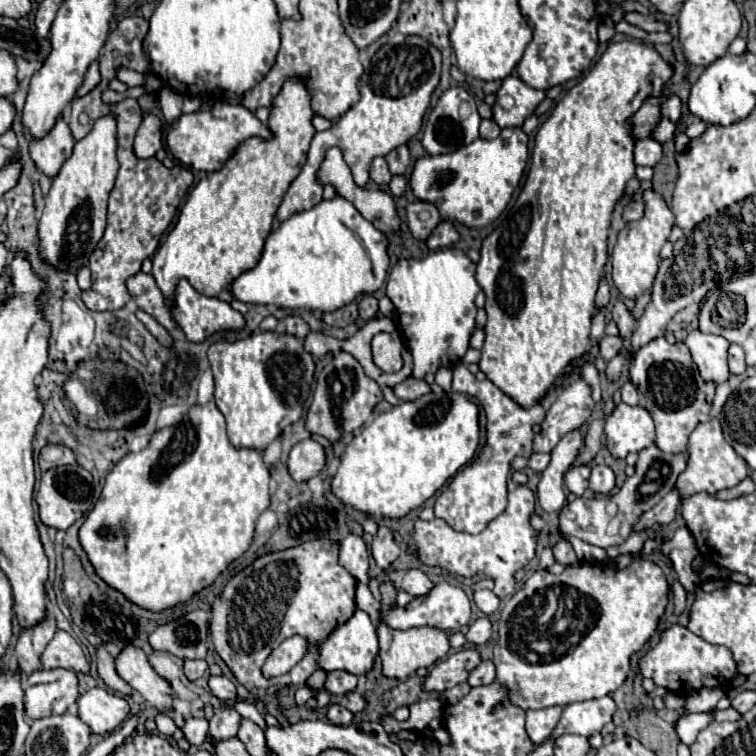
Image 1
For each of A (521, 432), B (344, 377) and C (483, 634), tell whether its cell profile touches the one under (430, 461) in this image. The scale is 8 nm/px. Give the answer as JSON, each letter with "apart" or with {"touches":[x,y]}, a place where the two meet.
{"A":{"touches":[453,475]},"B":{"touches":[359,429]},"C":"apart"}

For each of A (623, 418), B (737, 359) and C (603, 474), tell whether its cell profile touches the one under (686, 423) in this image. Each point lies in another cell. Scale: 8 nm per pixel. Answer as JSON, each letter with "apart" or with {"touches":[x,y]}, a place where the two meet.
{"A":{"touches":[652,421]},"B":"apart","C":"apart"}

